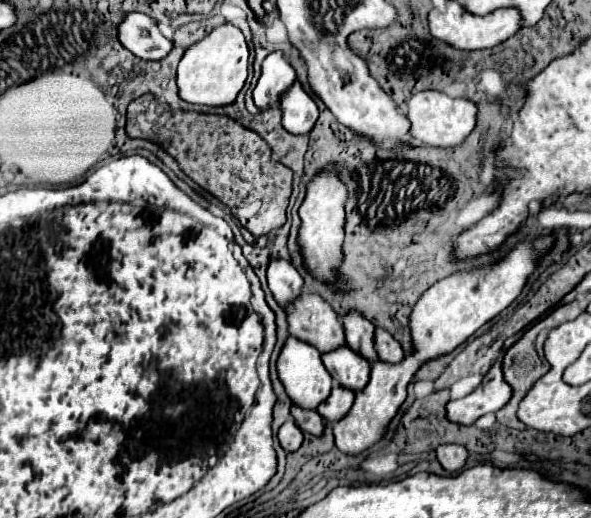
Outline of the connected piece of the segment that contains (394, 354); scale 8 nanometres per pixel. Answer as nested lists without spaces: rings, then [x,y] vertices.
[[[376,329],[376,351],[378,351],[378,357],[380,361],[386,361],[386,363],[400,363],[400,359],[404,359],[404,349],[400,347],[400,343],[384,329]]]

